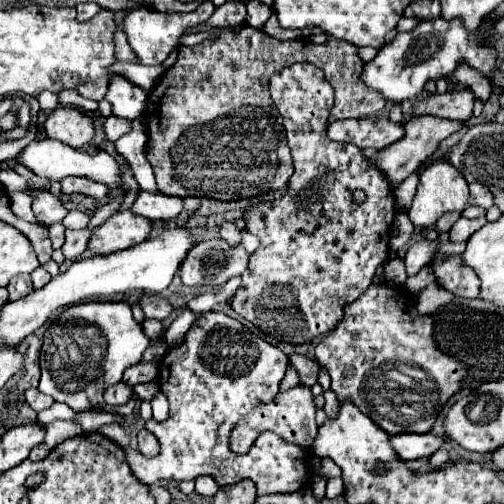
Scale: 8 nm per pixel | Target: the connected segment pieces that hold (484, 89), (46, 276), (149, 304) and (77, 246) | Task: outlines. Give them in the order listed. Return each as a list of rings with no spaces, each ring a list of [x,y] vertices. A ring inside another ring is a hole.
[[[465,63],[458,65],[453,72],[453,76],[460,82],[467,84],[476,99],[486,102],[490,97],[491,85],[487,79],[477,70],[469,67]]]
[[[39,266],[35,272],[31,272],[31,278],[33,278],[35,288],[43,288],[51,280],[51,274],[43,266]]]
[[[143,294],[139,304],[141,304],[141,310],[145,312],[145,316],[155,318],[155,320],[165,320],[173,310],[173,306],[159,294]]]
[[[83,228],[83,230],[65,230],[65,242],[61,246],[63,256],[67,260],[77,260],[85,252],[89,236],[91,236],[91,230],[87,230],[87,228]]]

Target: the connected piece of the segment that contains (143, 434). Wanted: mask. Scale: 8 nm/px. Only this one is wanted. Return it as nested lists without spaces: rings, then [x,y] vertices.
[[[141,428],[137,432],[137,446],[139,446],[139,452],[147,458],[157,456],[157,452],[159,452],[159,440],[155,440],[155,434],[151,434],[145,428]]]

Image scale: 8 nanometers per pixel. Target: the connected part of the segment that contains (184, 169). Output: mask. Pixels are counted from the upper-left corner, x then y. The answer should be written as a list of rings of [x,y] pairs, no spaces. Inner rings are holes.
[[[249,24],[239,26],[239,28],[219,28],[219,30],[221,32],[219,32],[217,38],[205,40],[205,42],[193,46],[193,48],[189,48],[189,46],[181,46],[179,48],[179,58],[177,58],[175,66],[169,68],[165,72],[165,76],[159,80],[159,84],[151,90],[147,110],[141,116],[141,120],[145,122],[145,126],[149,130],[149,140],[147,140],[143,152],[145,152],[145,158],[149,160],[149,164],[153,166],[159,190],[163,194],[167,194],[167,196],[181,196],[181,198],[185,198],[185,196],[203,196],[203,198],[215,198],[215,200],[237,200],[237,198],[253,198],[253,196],[269,192],[269,190],[281,190],[281,188],[287,186],[287,182],[289,182],[289,178],[293,174],[293,160],[291,160],[291,152],[289,152],[289,146],[287,146],[287,138],[285,138],[283,118],[281,118],[279,110],[275,108],[275,102],[269,96],[269,78],[271,78],[273,72],[283,70],[283,68],[287,68],[287,66],[291,66],[295,62],[311,62],[311,64],[315,64],[317,68],[323,70],[325,78],[333,86],[333,90],[335,90],[335,104],[333,104],[329,122],[341,120],[341,118],[365,118],[365,116],[373,116],[373,114],[377,114],[385,106],[385,100],[377,92],[369,90],[359,80],[359,74],[363,70],[363,60],[359,56],[359,48],[355,48],[355,44],[347,44],[345,40],[339,40],[339,38],[333,38],[333,36],[329,36],[329,40],[325,44],[313,44],[313,42],[307,42],[307,40],[287,40],[287,42],[281,42],[277,38],[271,38],[271,36],[263,34],[263,30],[259,30],[259,28],[251,28]]]

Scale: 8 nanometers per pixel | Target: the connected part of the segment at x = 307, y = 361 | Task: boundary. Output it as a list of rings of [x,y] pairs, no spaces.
[[[291,354],[289,356],[289,364],[297,370],[299,374],[299,384],[303,386],[313,386],[317,382],[317,374],[319,374],[319,364],[307,356],[299,356],[299,354]]]

